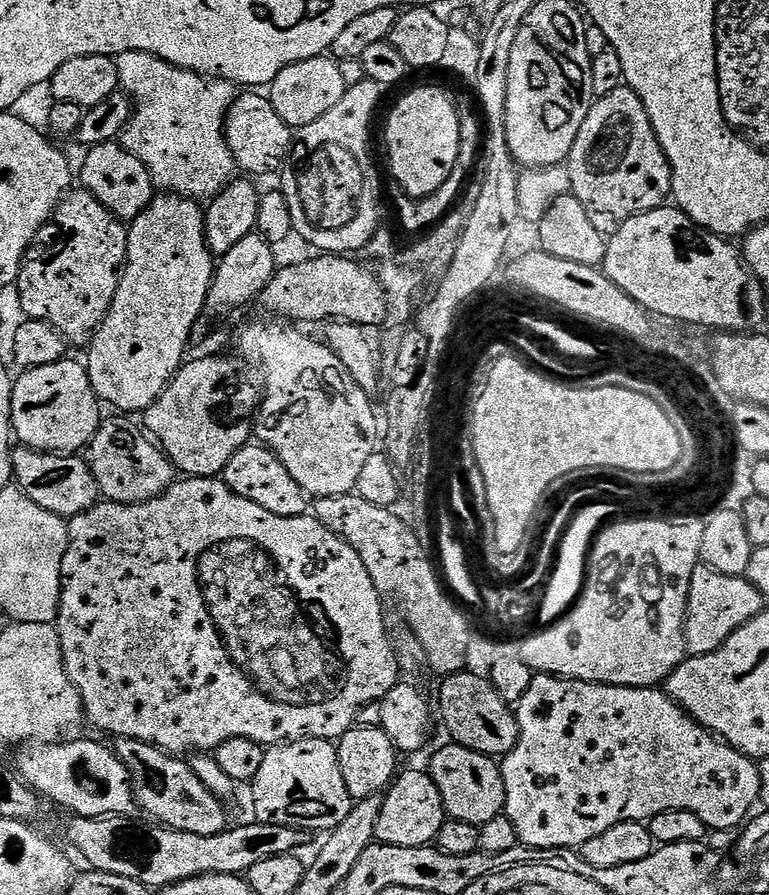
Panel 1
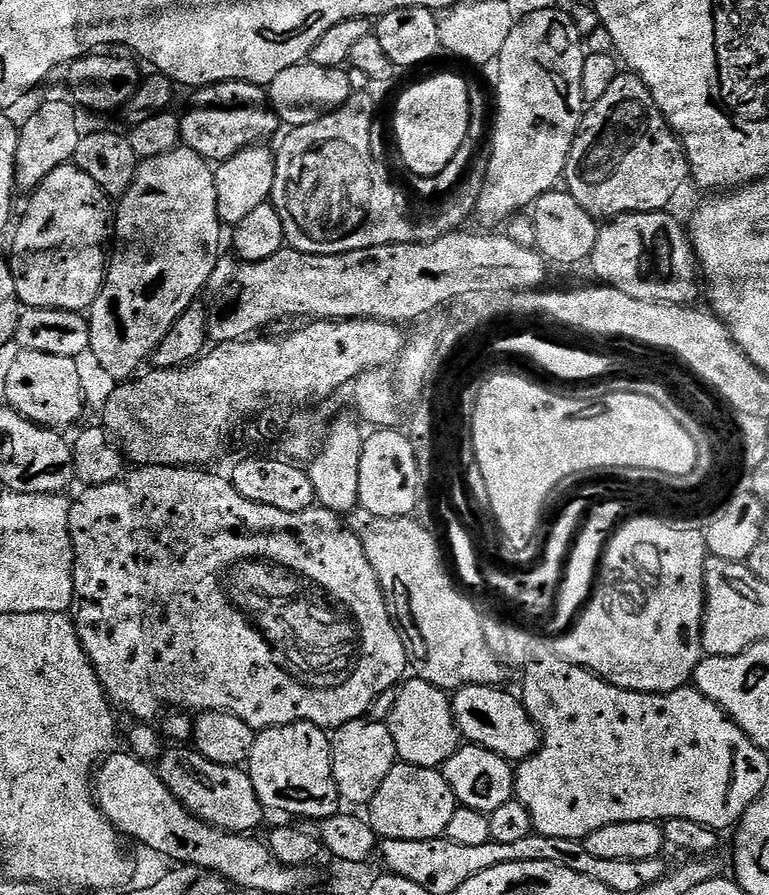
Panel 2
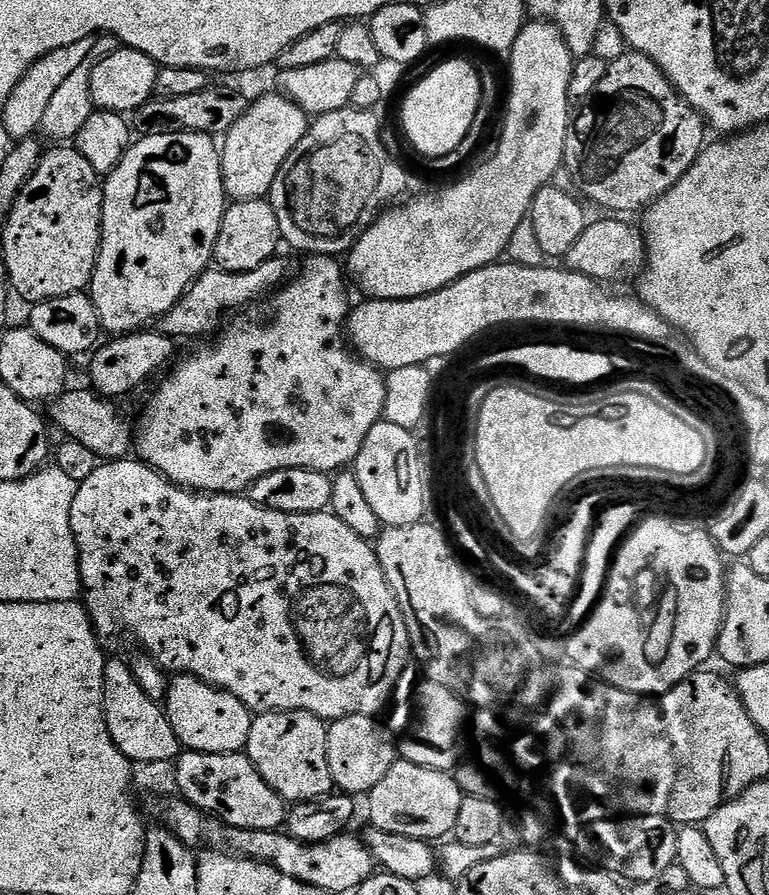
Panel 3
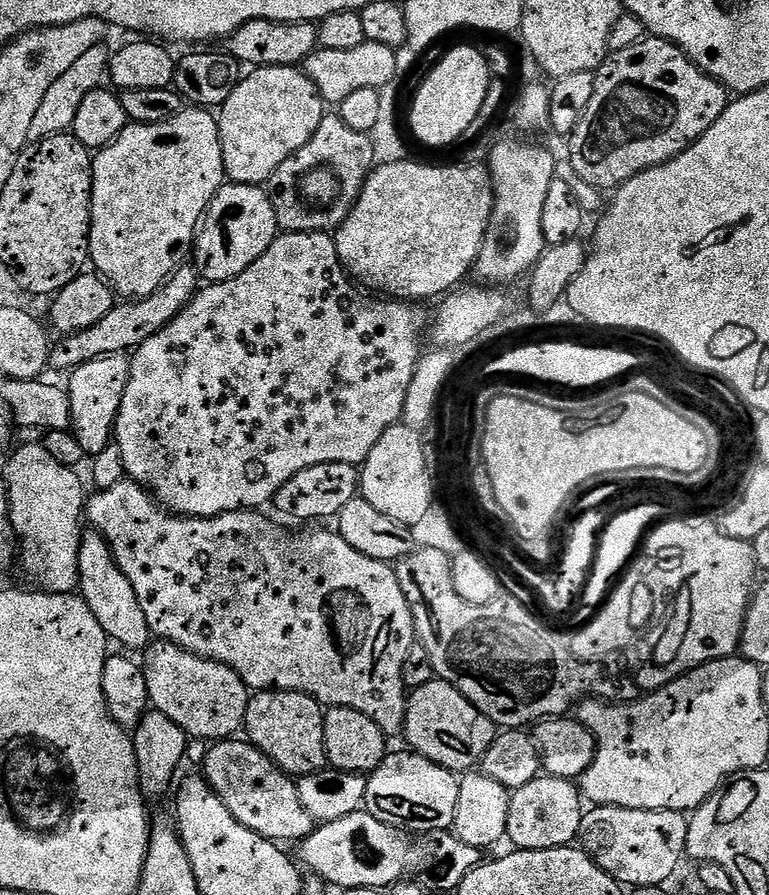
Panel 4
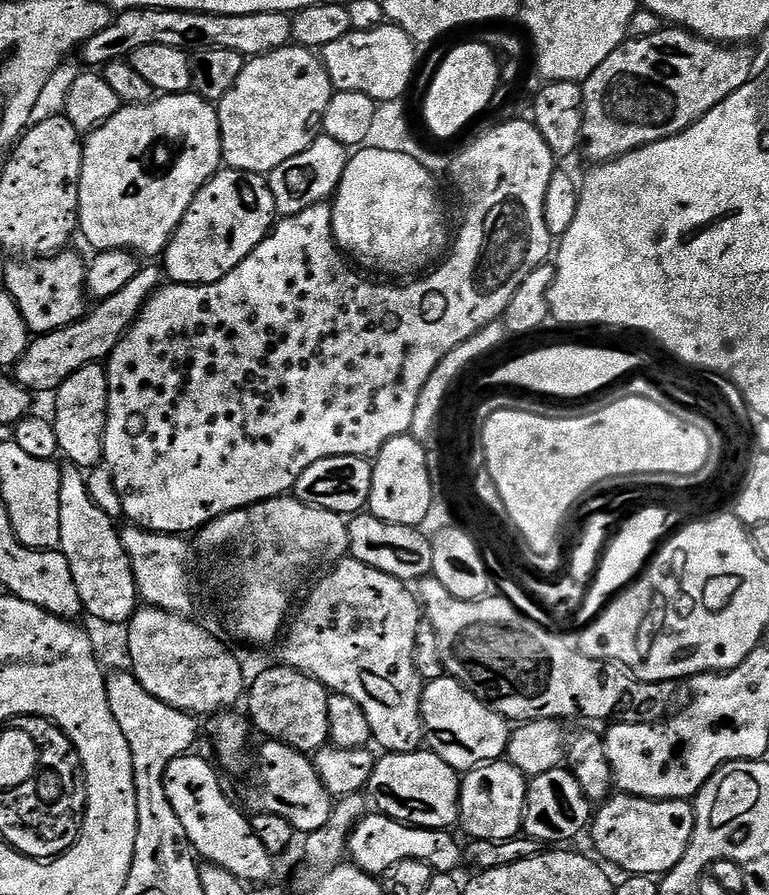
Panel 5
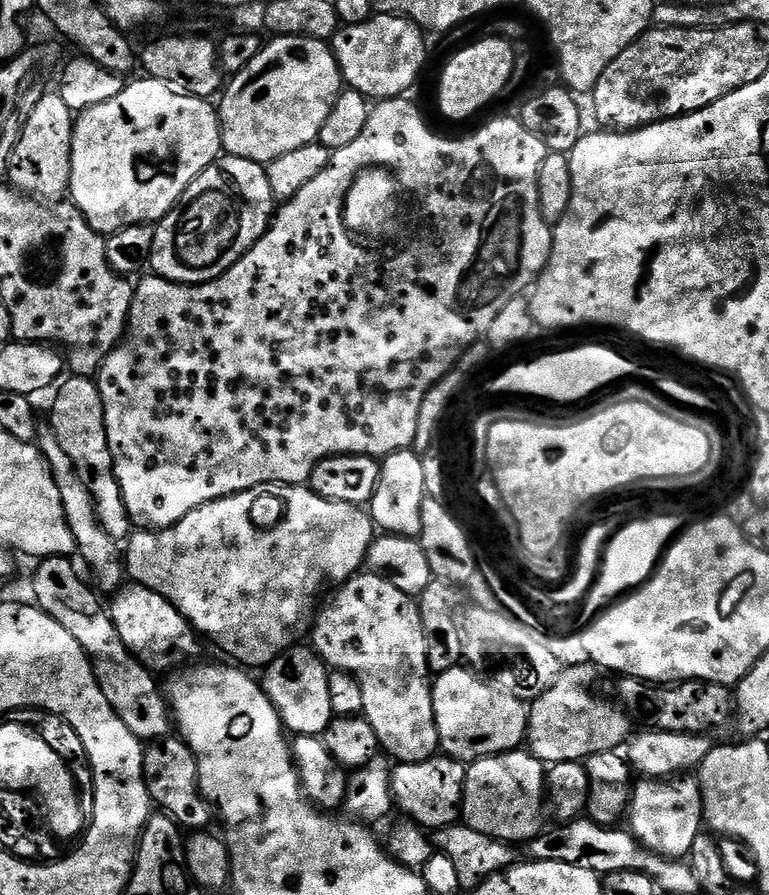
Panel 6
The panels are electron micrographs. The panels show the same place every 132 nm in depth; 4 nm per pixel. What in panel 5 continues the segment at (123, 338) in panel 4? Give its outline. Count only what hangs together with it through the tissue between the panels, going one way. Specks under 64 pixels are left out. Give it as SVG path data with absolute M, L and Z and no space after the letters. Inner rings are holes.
M141 267L138 275L123 290L118 290L118 294L108 300L99 301L93 312L91 309L75 324L37 335L29 343L26 354L15 364L14 379L33 394L52 394L62 386L62 382L66 382L66 378L70 378L70 374L82 370L82 366L107 361L118 342L139 318L140 312L148 303L148 297L153 296L157 288L161 287L162 272L159 267L156 268Z

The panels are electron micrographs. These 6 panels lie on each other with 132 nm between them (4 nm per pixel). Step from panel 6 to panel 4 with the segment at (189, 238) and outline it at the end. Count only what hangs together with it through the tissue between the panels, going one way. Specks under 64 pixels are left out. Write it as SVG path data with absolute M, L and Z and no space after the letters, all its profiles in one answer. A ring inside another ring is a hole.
M259 184L220 185L216 196L208 203L208 211L201 220L191 259L205 281L217 284L242 274L275 242L278 225L272 200Z

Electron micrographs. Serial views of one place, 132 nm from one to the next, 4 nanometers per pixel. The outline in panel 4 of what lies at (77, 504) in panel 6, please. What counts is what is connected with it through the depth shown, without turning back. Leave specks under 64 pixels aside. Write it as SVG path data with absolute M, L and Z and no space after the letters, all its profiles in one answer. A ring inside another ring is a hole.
M88 530L81 535L78 574L80 575L78 594L84 599L86 606L90 606L90 614L98 618L98 626L102 626L109 641L116 643L117 640L122 647L129 648L124 650L132 654L147 648L153 634L146 622L146 614L142 614L142 606L138 606L138 594L134 594L130 578L122 574L112 548L104 541L104 536L100 532Z

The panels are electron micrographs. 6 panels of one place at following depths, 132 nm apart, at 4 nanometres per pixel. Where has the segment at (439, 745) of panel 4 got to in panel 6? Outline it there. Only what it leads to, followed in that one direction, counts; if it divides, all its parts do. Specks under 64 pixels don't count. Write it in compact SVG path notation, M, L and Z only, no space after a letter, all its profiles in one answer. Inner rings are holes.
M467 666L439 673L432 686L432 701L440 752L454 760L471 762L483 756L515 752L525 743L529 705L517 696L503 692Z

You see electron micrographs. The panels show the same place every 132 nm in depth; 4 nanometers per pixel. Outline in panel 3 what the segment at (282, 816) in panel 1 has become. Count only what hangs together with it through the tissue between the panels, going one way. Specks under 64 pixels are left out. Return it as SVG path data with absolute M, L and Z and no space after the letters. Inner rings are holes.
M261 712L250 726L246 754L254 762L258 774L286 802L317 800L333 791L330 762L326 762L328 724L314 714L293 712Z

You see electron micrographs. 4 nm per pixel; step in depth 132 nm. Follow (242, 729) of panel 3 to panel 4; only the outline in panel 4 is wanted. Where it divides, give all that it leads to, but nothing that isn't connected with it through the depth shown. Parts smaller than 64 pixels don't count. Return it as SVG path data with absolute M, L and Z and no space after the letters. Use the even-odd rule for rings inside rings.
M162 639L149 643L148 647L143 649L143 656L142 667L146 678L149 705L155 711L166 714L166 718L170 718L170 722L177 724L193 741L219 742L235 737L243 729L250 690L230 666L217 660L204 660L198 654L188 652L184 648L179 648L177 644Z

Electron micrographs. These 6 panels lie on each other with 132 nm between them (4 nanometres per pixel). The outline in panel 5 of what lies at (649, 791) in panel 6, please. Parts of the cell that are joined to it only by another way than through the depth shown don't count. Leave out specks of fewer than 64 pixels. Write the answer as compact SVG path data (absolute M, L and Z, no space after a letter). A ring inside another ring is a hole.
M613 794L595 809L590 833L595 855L601 861L617 864L624 874L660 878L678 866L682 854L686 854L695 821L696 809L686 800L647 800L641 796Z

